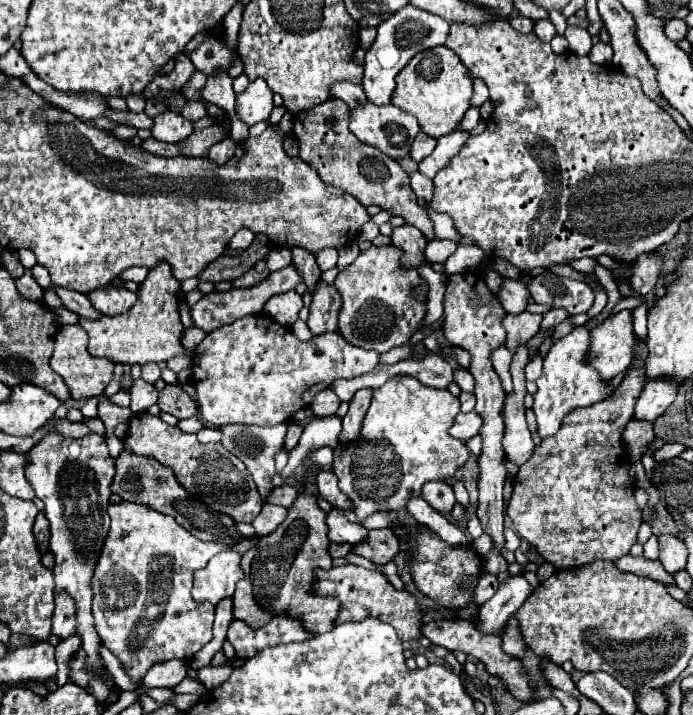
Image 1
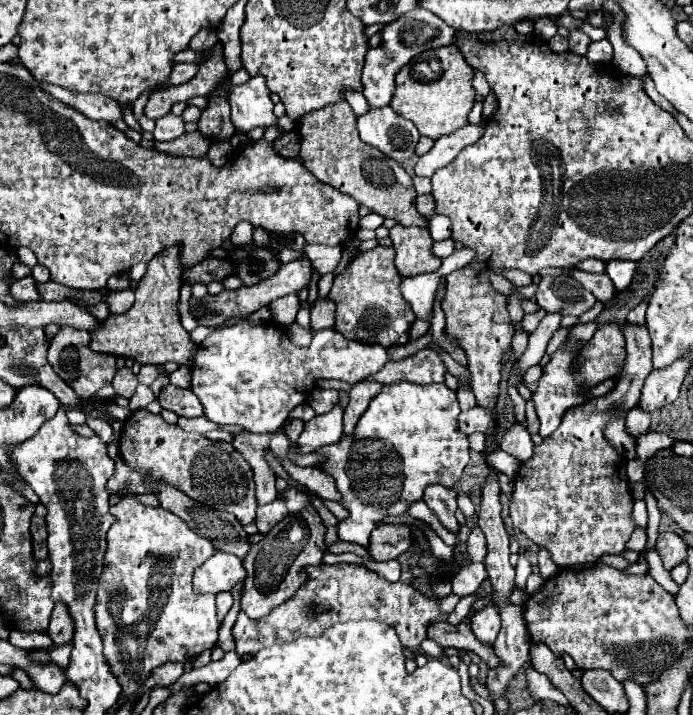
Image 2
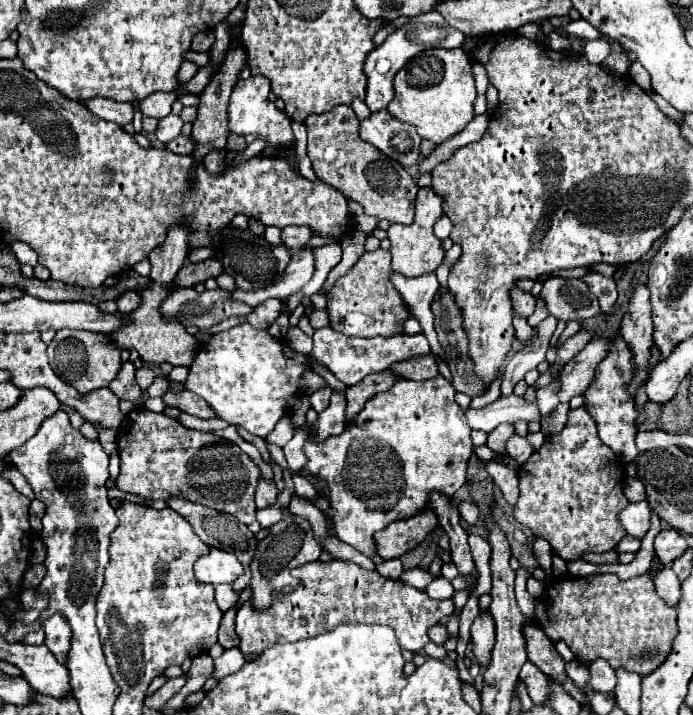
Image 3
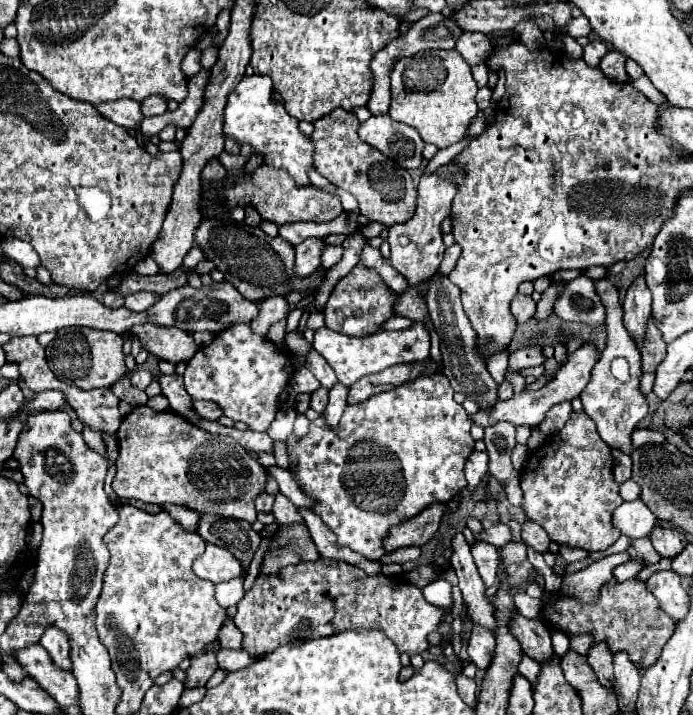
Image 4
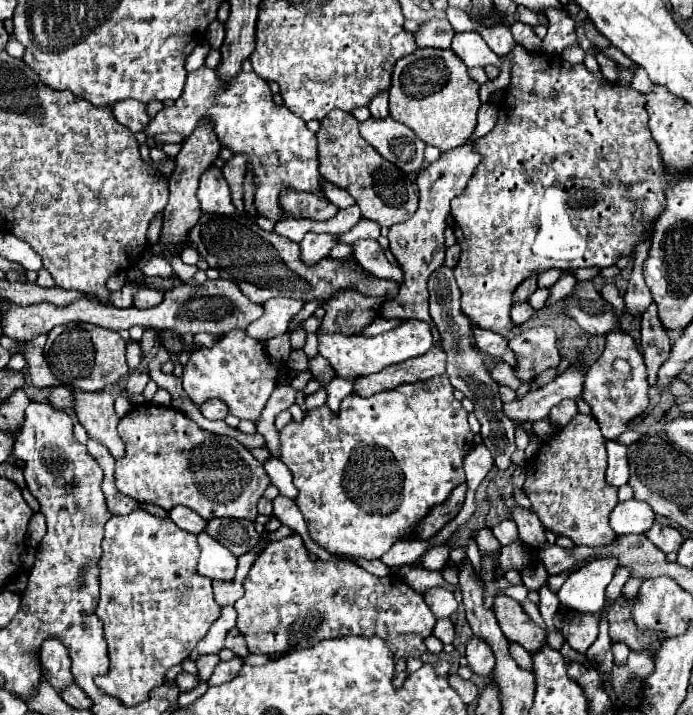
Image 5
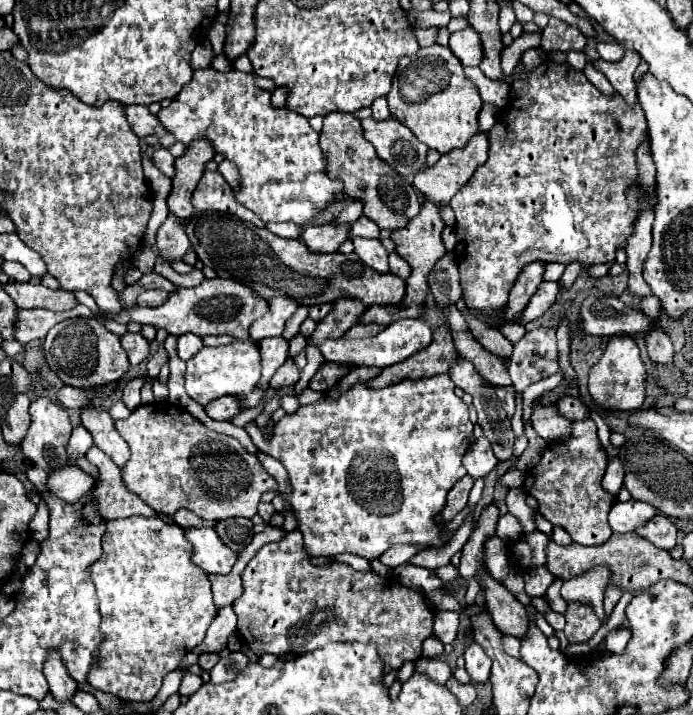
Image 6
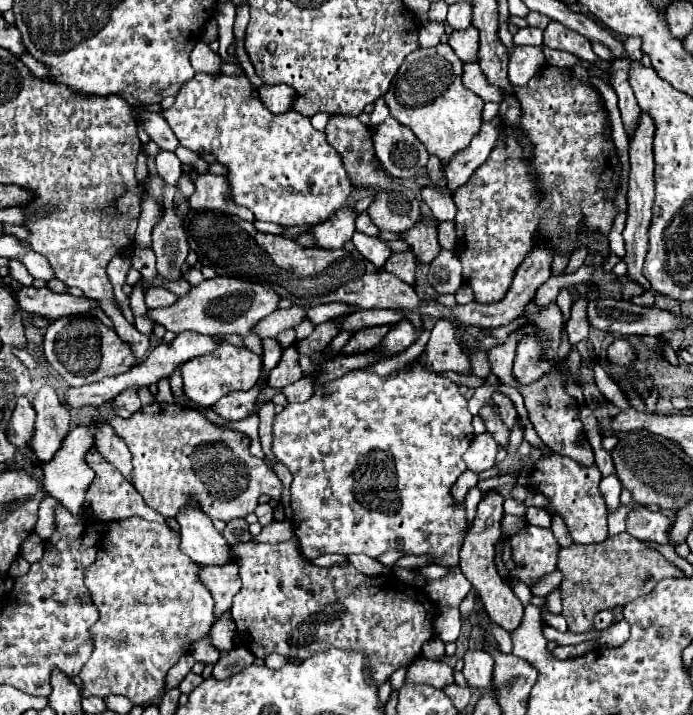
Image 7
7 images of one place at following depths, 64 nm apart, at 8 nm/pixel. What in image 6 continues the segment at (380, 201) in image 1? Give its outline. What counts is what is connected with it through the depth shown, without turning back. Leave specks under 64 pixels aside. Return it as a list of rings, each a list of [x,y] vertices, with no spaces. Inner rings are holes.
[[[332,112],[324,116],[320,146],[324,158],[328,160],[328,176],[342,178],[346,194],[354,200],[360,200],[364,206],[364,216],[368,216],[380,228],[404,228],[420,212],[416,188],[408,182],[408,178],[392,172],[392,168],[378,158],[374,146],[362,136],[360,120],[352,114]]]

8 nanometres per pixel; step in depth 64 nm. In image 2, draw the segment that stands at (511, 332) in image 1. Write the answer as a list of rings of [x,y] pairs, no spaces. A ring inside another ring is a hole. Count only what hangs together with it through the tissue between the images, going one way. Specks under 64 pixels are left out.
[[[538,310],[536,314],[524,314],[524,318],[522,318],[522,322],[520,322],[520,326],[522,326],[522,330],[524,332],[528,332],[528,334],[532,334],[534,330],[536,330],[536,326],[538,326],[538,322],[544,318],[544,310]]]

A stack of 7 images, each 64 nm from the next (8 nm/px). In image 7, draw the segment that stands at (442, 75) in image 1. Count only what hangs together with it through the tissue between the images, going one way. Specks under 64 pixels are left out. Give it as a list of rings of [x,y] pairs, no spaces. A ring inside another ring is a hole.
[[[438,44],[434,48],[420,48],[412,52],[392,88],[384,96],[390,114],[400,120],[400,124],[412,128],[416,138],[428,148],[430,154],[436,154],[442,162],[448,162],[456,152],[468,148],[470,140],[482,126],[482,98],[462,84],[462,60],[454,54],[448,44]]]

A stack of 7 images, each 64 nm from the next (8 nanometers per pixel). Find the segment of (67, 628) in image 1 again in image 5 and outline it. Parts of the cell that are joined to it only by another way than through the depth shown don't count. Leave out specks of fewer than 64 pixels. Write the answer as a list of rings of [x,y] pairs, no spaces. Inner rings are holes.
[[[56,638],[44,640],[40,652],[42,652],[44,676],[50,686],[54,686],[56,690],[62,690],[64,686],[74,682],[72,672],[70,672],[70,666],[72,666],[70,656],[60,640],[56,640]]]

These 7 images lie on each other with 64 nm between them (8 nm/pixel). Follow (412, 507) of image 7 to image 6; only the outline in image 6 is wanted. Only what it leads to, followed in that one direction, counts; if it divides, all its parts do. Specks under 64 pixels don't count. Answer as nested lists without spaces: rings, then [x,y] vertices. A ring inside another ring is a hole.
[[[438,374],[438,376],[422,378],[422,380],[416,380],[416,382],[414,380],[402,380],[398,384],[382,388],[382,390],[370,390],[370,388],[366,388],[364,382],[358,382],[348,392],[344,392],[338,400],[332,400],[330,392],[324,392],[318,402],[314,402],[310,406],[300,406],[298,412],[284,416],[274,426],[274,438],[270,442],[262,440],[256,446],[264,454],[270,454],[276,460],[280,460],[290,474],[290,482],[292,482],[292,488],[294,488],[292,496],[290,496],[290,504],[296,510],[298,530],[304,536],[304,546],[306,546],[306,552],[310,556],[334,556],[334,554],[350,552],[350,554],[362,556],[366,560],[374,560],[374,558],[380,558],[384,554],[384,550],[388,550],[392,544],[422,544],[426,548],[440,548],[442,544],[446,544],[446,540],[440,540],[442,526],[434,524],[434,516],[444,508],[446,494],[450,492],[450,488],[462,476],[466,476],[466,470],[462,468],[462,456],[466,454],[466,450],[474,442],[472,428],[474,426],[468,418],[468,406],[454,394],[454,382],[450,380],[448,374]]]

